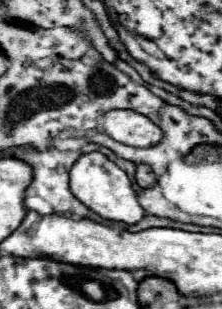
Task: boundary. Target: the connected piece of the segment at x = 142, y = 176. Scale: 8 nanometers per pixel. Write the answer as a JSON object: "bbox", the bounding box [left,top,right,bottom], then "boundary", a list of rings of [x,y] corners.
{"bbox":[135,165,157,189],"boundary":[[[137,165],[137,177],[135,177],[137,185],[143,189],[149,189],[157,183],[157,175],[151,171],[149,165]]]}

